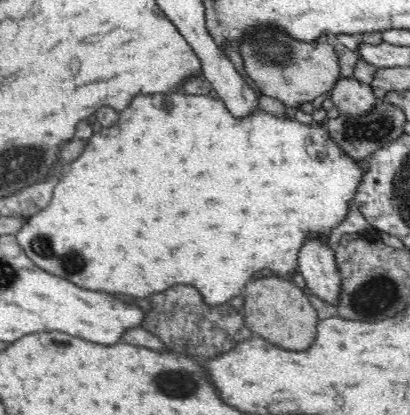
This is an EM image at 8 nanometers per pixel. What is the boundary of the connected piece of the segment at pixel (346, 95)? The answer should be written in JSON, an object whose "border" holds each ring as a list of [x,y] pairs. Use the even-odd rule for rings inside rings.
{"border":[[[342,78],[336,82],[332,90],[332,104],[340,110],[342,116],[346,118],[362,118],[370,116],[372,110],[376,108],[376,96],[370,86],[364,86],[356,82],[354,78]]]}

